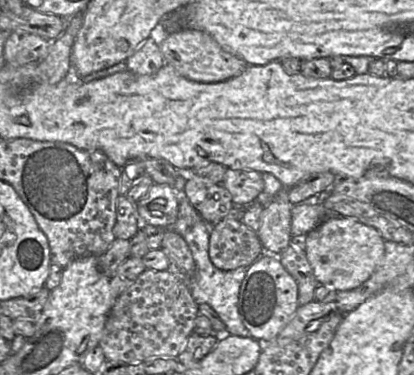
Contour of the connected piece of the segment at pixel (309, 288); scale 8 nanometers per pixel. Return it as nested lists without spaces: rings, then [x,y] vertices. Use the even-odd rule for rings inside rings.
[[[290,244],[277,257],[297,283],[298,305],[305,305],[314,301],[314,291],[319,282],[314,276],[305,252]]]

